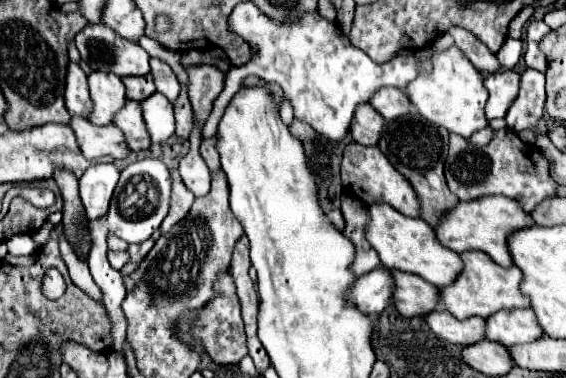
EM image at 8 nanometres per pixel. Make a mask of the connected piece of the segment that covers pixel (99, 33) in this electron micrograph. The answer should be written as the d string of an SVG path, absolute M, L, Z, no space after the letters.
M89 23L79 35L75 35L81 57L95 71L109 71L117 77L147 75L149 55L137 45L101 23Z

